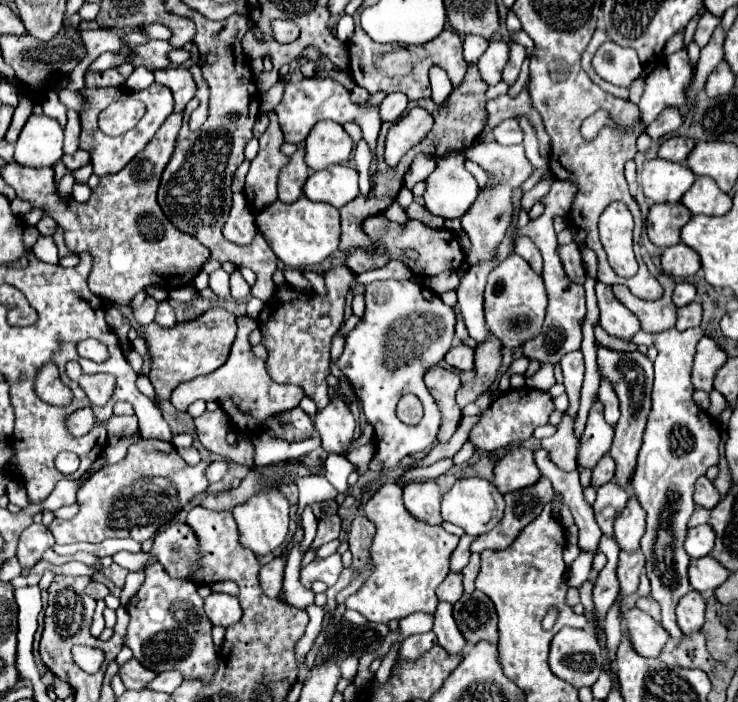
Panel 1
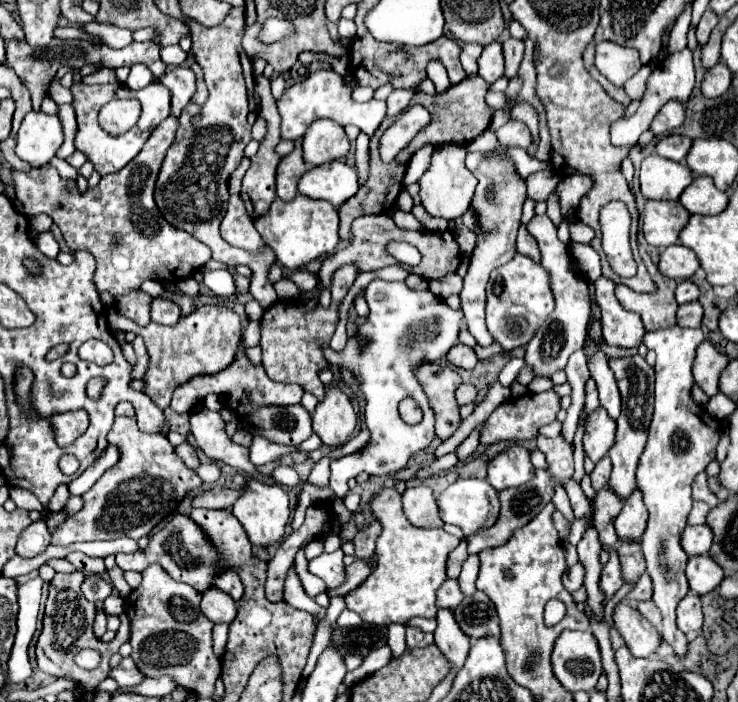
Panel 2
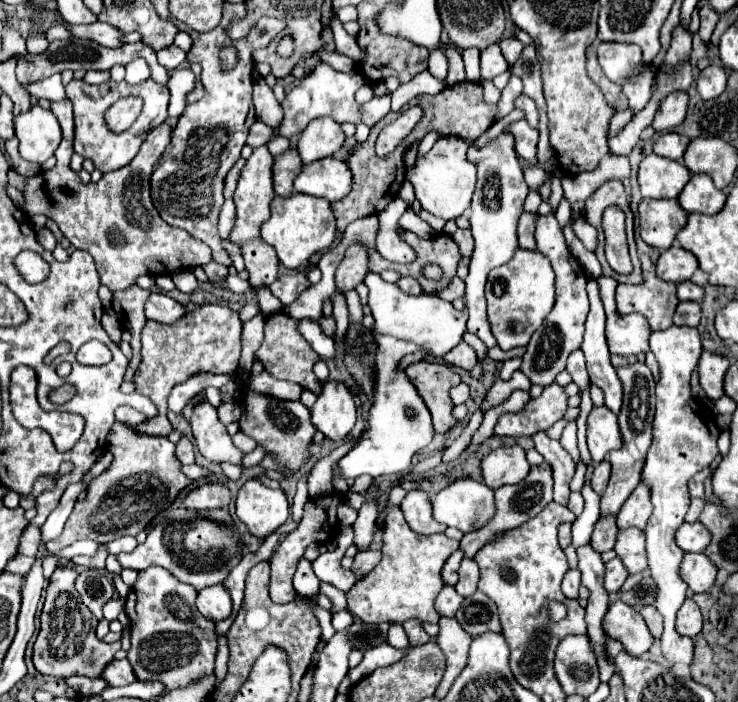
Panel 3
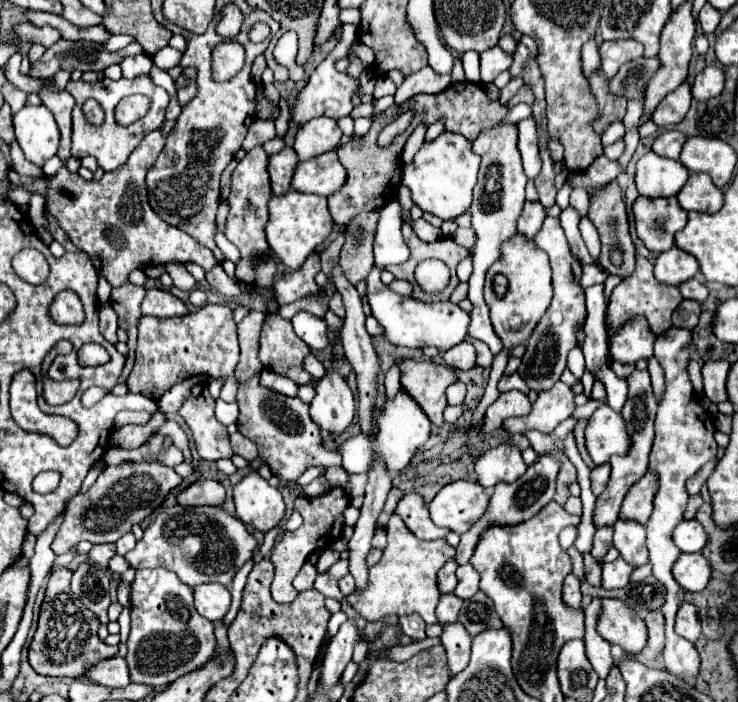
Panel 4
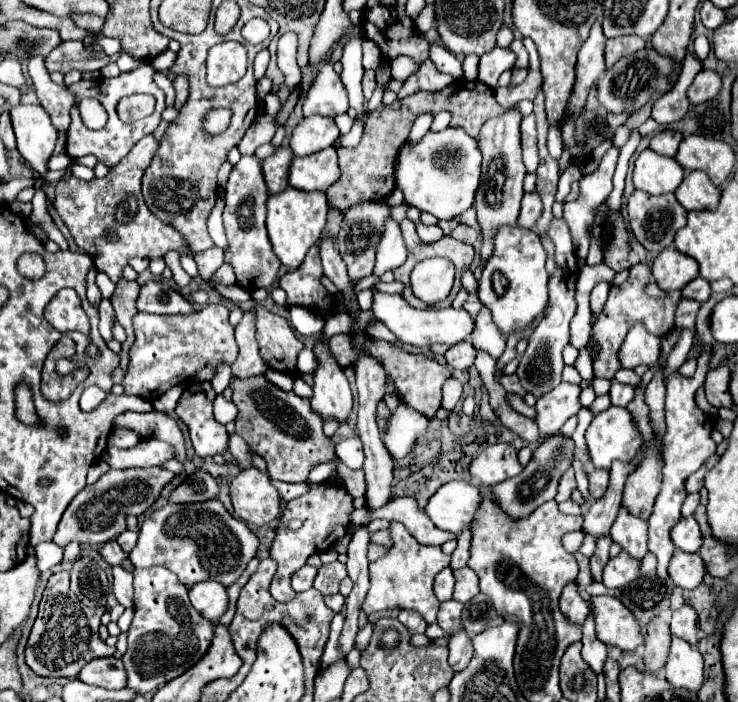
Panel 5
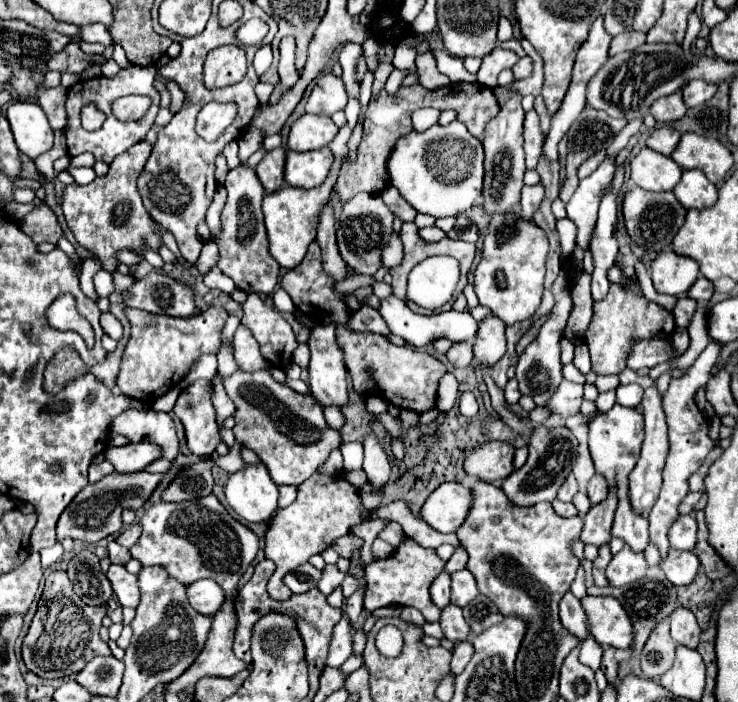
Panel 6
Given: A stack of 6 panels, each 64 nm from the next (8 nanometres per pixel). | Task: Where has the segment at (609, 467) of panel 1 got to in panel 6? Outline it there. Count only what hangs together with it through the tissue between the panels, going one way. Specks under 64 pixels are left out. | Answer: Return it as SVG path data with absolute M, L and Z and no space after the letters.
M594 474L594 476L590 478L590 482L588 482L588 498L590 498L592 506L596 506L596 504L600 504L602 500L606 500L606 496L608 496L608 484L606 484L604 476Z

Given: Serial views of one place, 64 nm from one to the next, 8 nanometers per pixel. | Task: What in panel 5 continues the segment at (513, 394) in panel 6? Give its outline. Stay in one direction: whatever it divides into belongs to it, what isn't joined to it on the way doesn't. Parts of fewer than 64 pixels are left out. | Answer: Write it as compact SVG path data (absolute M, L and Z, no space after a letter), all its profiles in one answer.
M514 374L514 376L502 376L502 378L500 378L500 384L504 386L504 390L506 390L508 394L518 394L518 396L524 396L524 394L526 394L526 390L520 386L516 374Z

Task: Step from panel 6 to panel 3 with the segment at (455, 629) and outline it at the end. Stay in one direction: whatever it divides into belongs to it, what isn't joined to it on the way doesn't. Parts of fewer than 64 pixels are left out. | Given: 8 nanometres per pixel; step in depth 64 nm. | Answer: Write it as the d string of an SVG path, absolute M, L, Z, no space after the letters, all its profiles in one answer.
M444 586L436 598L436 612L440 616L454 616L460 604L462 604L462 596L458 596L452 586Z

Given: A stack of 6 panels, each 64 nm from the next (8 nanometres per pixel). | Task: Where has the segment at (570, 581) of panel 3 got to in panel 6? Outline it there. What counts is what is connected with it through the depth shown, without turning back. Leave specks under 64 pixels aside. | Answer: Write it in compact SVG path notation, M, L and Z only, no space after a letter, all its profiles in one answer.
M566 592L560 602L560 622L568 632L572 632L572 636L580 640L580 644L584 642L584 636L588 636L586 614L580 606L580 600L572 592Z

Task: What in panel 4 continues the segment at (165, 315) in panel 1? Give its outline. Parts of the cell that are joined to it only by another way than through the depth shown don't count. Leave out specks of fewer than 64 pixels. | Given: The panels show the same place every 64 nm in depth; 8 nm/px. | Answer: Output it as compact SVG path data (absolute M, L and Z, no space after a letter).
M150 288L142 300L142 314L170 318L170 316L184 316L188 314L188 306L176 298L174 294L166 292L164 288Z

